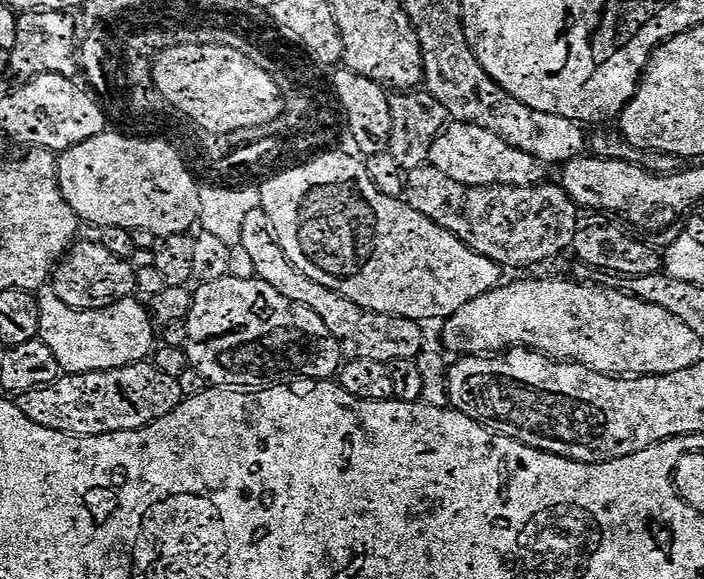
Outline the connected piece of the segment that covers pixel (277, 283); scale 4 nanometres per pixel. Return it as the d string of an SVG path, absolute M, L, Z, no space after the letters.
M258 207L246 217L241 234L241 246L246 247L254 261L254 270L259 279L270 282L274 290L278 290L286 298L295 300L297 304L309 308L317 321L327 331L331 332L335 339L341 342L347 340L368 340L372 336L372 348L370 355L378 362L391 365L394 360L415 360L416 356L424 351L425 325L418 320L402 320L399 316L381 316L367 312L366 309L357 306L353 300L347 300L340 292L330 290L298 271L288 260L282 246L272 234L268 223L268 215L264 209Z

